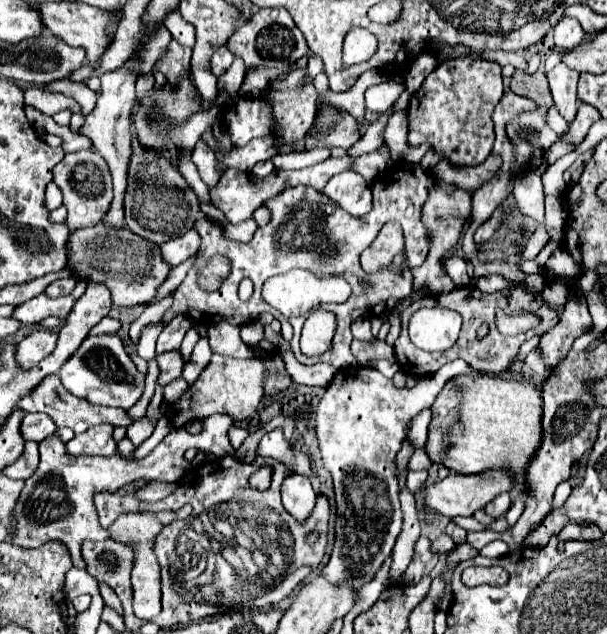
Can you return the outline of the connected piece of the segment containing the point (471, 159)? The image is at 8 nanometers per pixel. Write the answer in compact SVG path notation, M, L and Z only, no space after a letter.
M459 57L441 63L409 101L409 145L429 143L431 149L455 165L479 165L493 147L492 113L503 97L501 67L477 57Z

